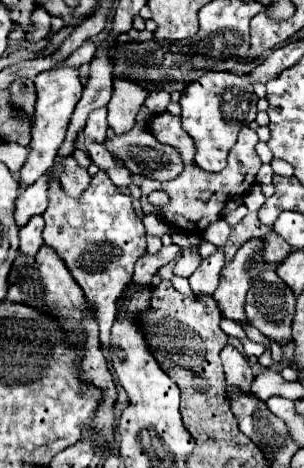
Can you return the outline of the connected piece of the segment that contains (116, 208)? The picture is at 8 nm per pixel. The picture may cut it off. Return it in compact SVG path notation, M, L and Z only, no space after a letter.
M99 170L79 198L67 196L55 178L49 178L49 206L43 214L45 246L53 248L81 286L85 300L91 304L101 330L101 344L109 348L109 334L115 322L115 302L133 276L133 264L147 252L145 228L133 210L133 200L123 194L109 176Z

